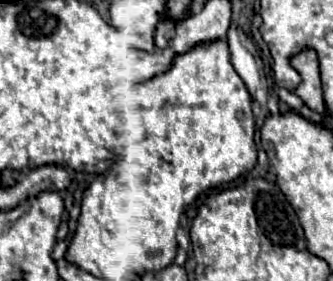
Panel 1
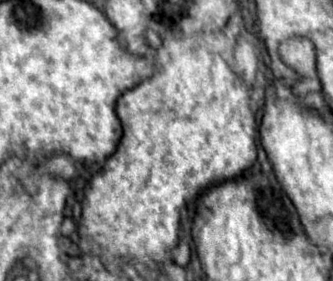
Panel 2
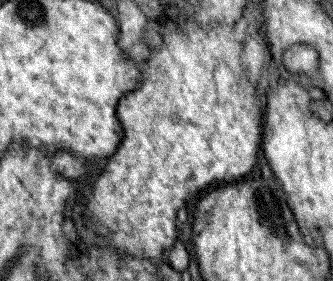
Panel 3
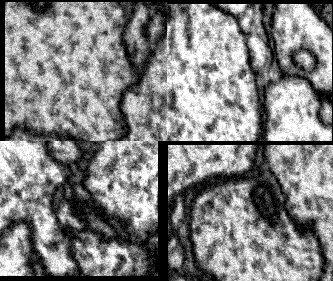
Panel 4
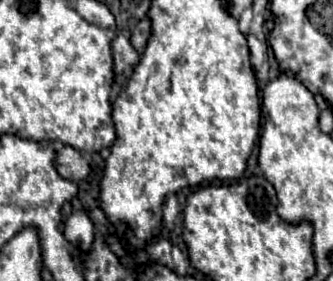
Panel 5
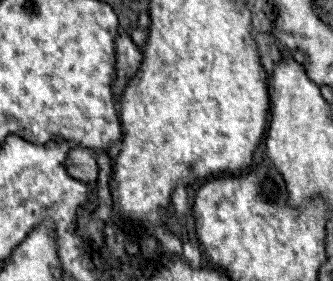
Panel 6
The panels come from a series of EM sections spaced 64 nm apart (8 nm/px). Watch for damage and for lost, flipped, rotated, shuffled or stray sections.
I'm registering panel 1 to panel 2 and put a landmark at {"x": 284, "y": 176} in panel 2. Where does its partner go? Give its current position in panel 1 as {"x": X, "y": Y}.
{"x": 284, "y": 179}

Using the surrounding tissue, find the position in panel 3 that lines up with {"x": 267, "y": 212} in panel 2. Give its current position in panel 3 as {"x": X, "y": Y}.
{"x": 266, "y": 219}

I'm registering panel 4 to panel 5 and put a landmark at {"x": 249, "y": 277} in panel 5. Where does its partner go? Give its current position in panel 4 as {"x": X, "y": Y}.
{"x": 256, "y": 271}

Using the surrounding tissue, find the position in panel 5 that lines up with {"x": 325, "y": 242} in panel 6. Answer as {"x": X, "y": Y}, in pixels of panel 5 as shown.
{"x": 314, "y": 252}

